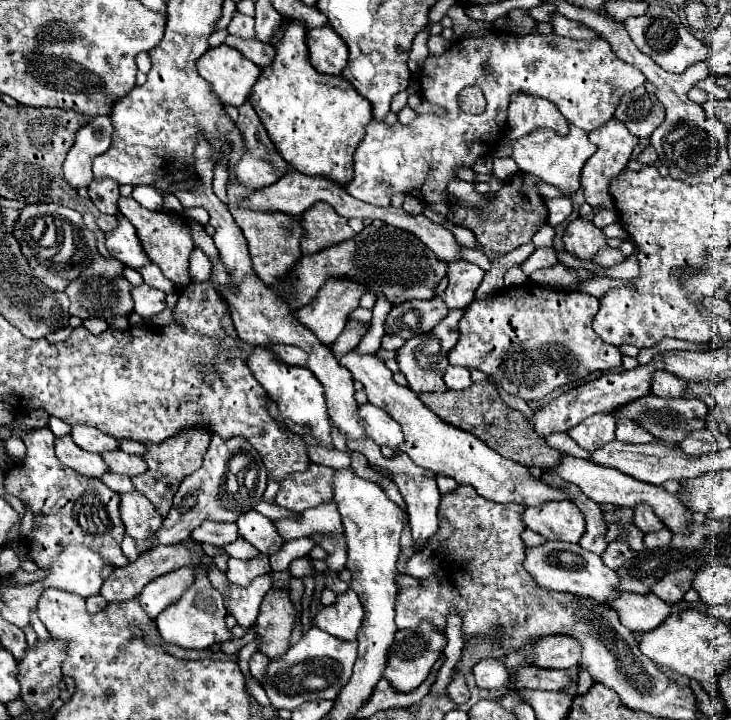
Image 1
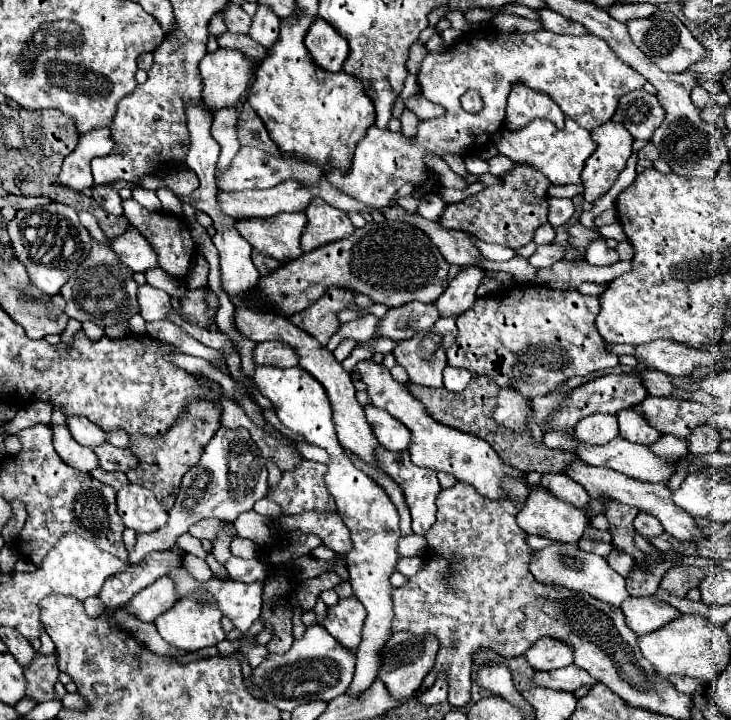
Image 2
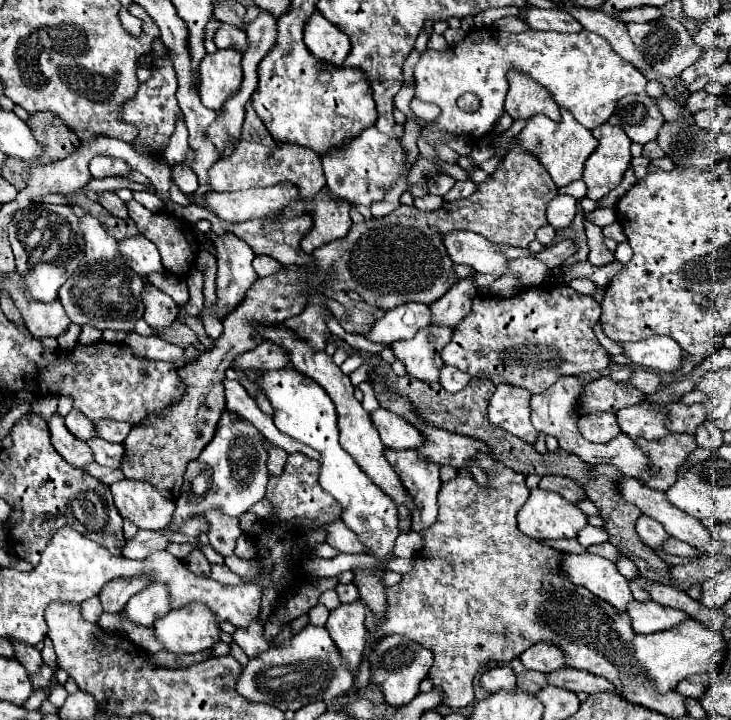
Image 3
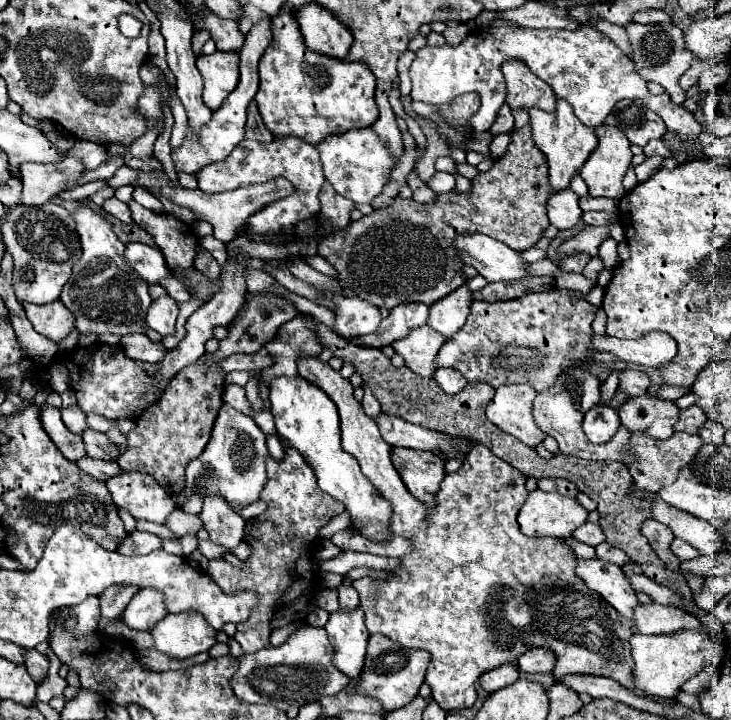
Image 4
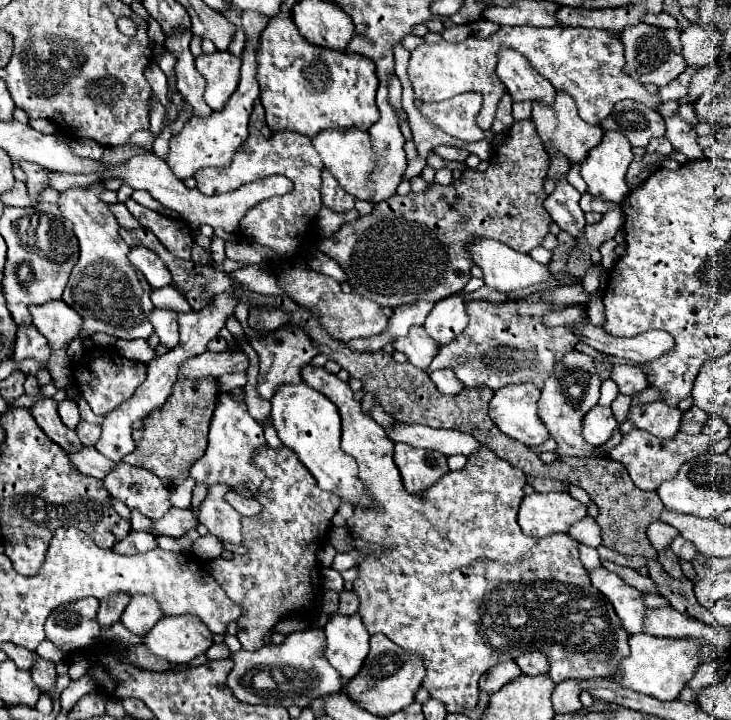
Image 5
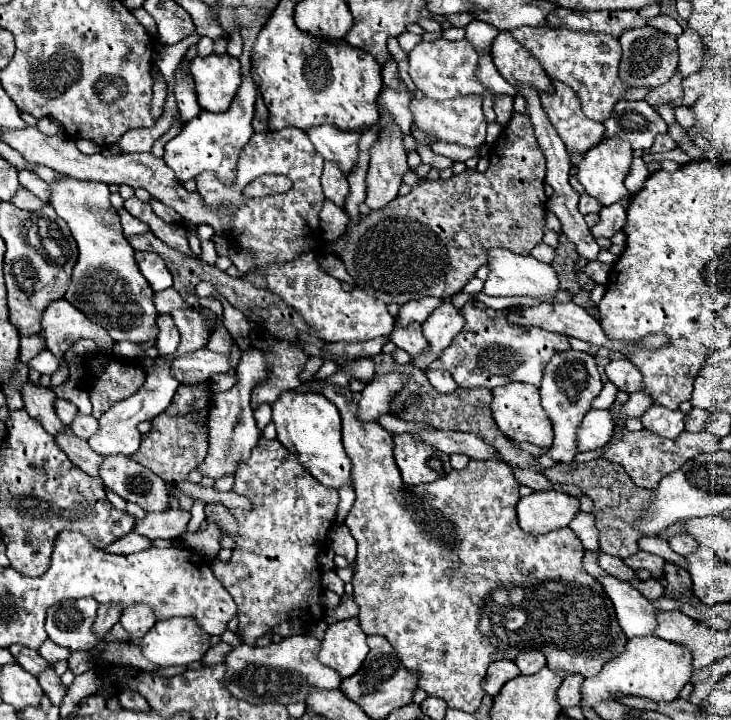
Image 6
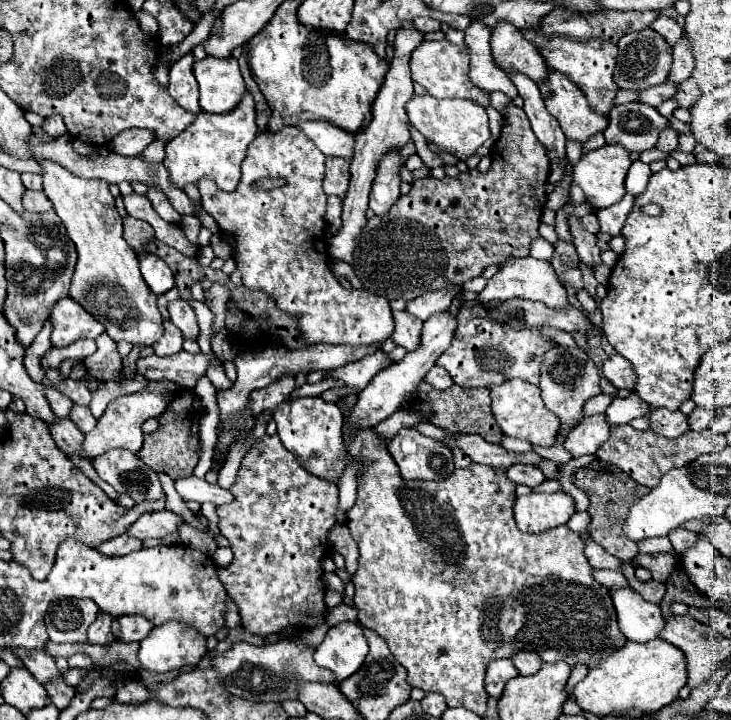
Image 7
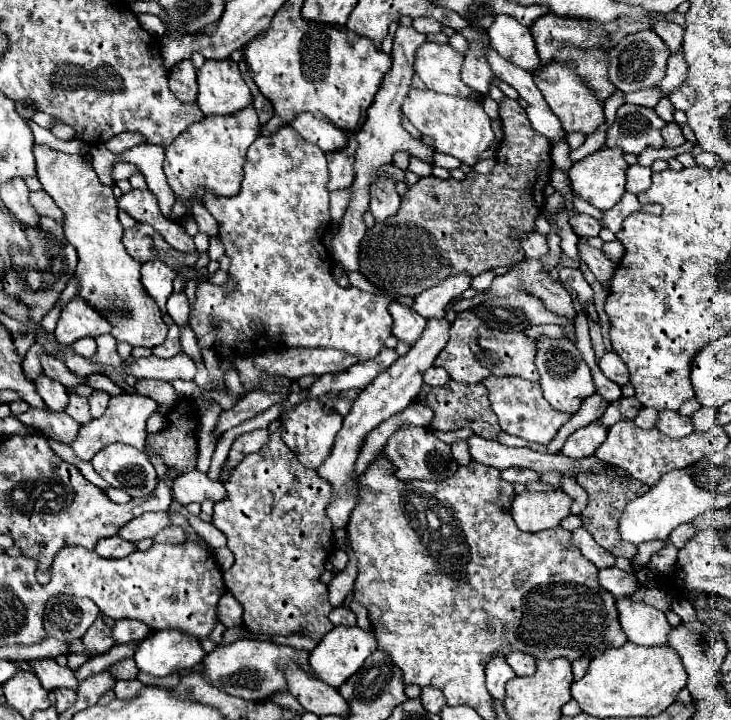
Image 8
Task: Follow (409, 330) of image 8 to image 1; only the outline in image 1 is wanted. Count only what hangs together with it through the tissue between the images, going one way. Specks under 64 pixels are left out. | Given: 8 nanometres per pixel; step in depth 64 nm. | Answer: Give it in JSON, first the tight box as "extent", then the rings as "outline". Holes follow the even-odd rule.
{"extent":[396,312,464,392],"outline":[[[448,312],[448,316],[444,320],[440,320],[430,332],[426,334],[416,334],[414,338],[406,340],[406,344],[396,350],[396,362],[400,366],[400,370],[404,372],[406,380],[408,380],[408,386],[414,390],[414,392],[444,392],[446,386],[442,382],[442,376],[446,372],[446,366],[448,366],[448,350],[458,342],[458,320],[462,318],[464,312]]]}

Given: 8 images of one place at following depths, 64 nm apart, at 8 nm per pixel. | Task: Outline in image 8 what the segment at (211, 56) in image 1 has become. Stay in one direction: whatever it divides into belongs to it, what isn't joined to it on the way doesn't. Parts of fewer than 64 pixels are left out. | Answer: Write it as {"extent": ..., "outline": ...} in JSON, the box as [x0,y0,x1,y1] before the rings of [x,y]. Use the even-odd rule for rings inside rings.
{"extent":[198,58,252,116],"outline":[[[230,58],[226,60],[206,60],[198,70],[198,106],[204,116],[230,116],[252,104],[252,94],[240,76],[238,64]]]}

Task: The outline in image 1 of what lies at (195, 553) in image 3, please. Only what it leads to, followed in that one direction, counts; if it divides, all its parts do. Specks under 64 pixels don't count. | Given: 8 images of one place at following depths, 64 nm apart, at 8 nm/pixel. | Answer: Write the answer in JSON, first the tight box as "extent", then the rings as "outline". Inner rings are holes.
{"extent":[156,570,232,650],"outline":[[[196,570],[194,584],[182,594],[182,598],[176,604],[168,606],[168,610],[164,610],[156,618],[156,628],[158,628],[160,636],[164,638],[164,642],[176,644],[182,648],[200,650],[200,648],[208,648],[212,644],[220,644],[224,640],[232,640],[232,634],[224,624],[224,616],[226,616],[226,608],[222,604],[222,596],[218,590],[212,588],[212,584],[208,580],[208,572]]]}

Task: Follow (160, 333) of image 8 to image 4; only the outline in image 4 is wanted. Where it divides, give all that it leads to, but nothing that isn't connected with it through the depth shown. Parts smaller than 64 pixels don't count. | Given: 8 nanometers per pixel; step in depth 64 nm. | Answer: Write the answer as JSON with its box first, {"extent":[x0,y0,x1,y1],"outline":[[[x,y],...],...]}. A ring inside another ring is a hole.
{"extent":[60,204,152,334],"outline":[[[76,204],[78,208],[70,212],[70,216],[76,222],[76,232],[80,236],[82,258],[74,264],[72,276],[66,282],[60,300],[76,316],[76,328],[80,334],[144,334],[146,310],[152,304],[146,280],[126,262],[126,244],[118,240],[106,216],[88,204]]]}

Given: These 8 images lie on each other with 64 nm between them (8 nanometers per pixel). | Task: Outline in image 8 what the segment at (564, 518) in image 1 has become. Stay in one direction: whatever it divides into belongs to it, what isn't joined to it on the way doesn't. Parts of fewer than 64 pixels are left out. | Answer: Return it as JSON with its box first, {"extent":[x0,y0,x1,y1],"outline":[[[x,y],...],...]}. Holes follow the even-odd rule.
{"extent":[512,490,572,532],"outline":[[[562,490],[516,494],[512,502],[512,518],[522,532],[540,532],[556,528],[570,514],[572,500]]]}

